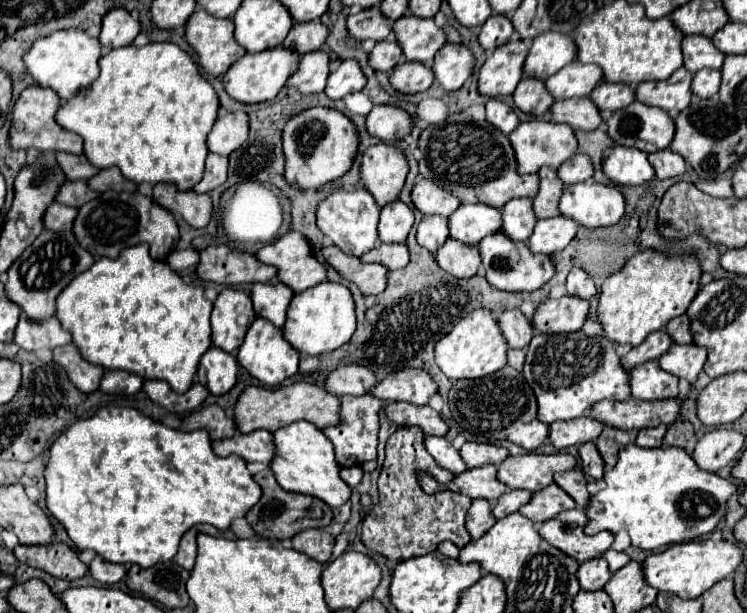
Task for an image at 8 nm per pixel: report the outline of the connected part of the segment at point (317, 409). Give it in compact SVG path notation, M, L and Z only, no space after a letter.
M292 383L286 387L266 389L266 387L246 387L240 395L236 409L234 409L234 421L240 433L250 433L256 429L266 429L270 433L278 431L284 425L290 425L294 421L310 421L318 429L338 425L340 421L340 399L332 393L326 393L324 385L318 383Z

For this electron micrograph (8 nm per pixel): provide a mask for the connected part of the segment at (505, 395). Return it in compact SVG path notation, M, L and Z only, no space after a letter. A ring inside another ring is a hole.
M508 365L482 379L454 381L448 393L448 405L468 441L494 443L494 439L508 439L528 451L534 451L548 439L548 425L538 421L538 401L534 391L522 373Z

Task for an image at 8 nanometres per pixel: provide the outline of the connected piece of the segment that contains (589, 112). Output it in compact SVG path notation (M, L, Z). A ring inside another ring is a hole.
M588 97L554 101L554 105L550 107L550 115L554 123L566 123L574 131L594 131L602 123L600 111L594 103L590 103Z

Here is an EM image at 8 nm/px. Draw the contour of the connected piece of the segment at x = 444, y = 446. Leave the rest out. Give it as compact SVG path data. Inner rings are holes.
M426 437L424 445L428 453L438 461L438 465L452 471L454 475L460 475L466 469L466 463L462 461L460 451L444 437Z

